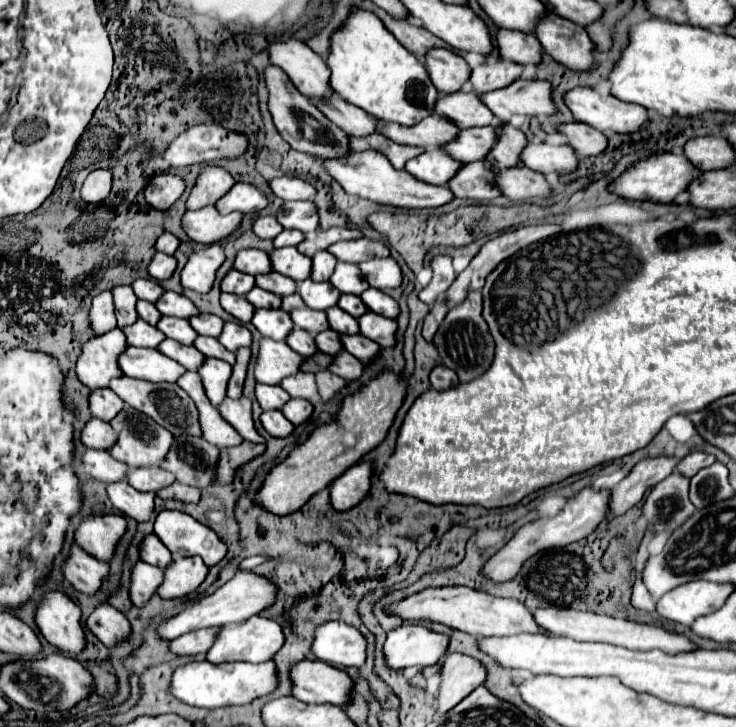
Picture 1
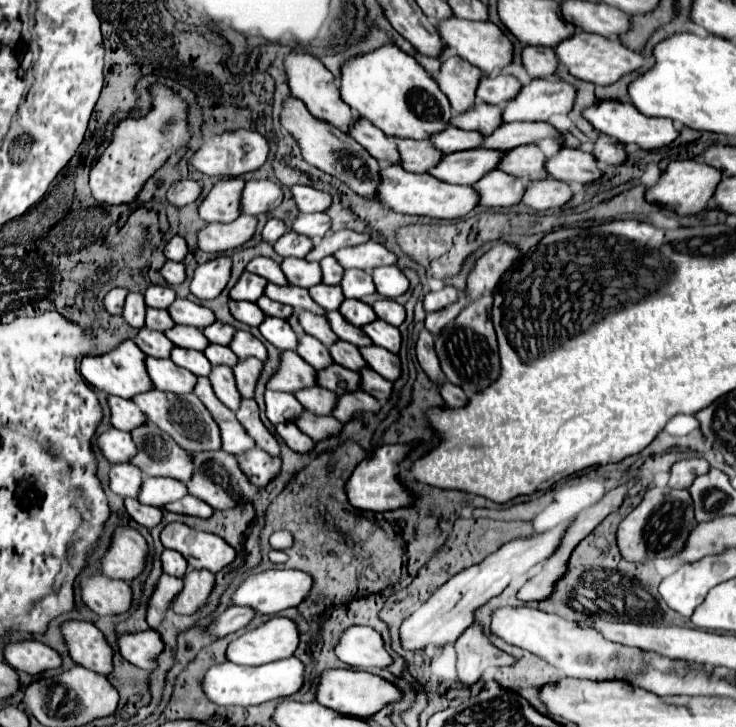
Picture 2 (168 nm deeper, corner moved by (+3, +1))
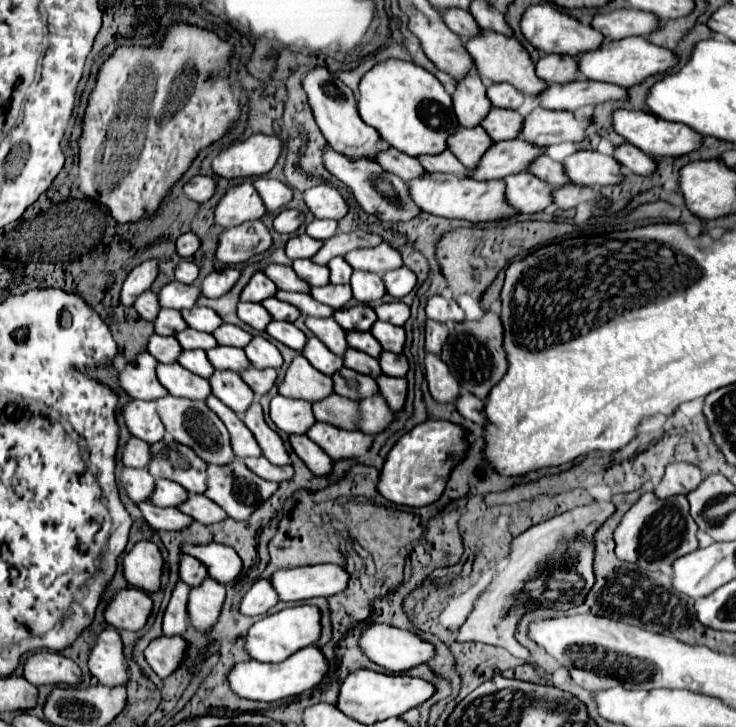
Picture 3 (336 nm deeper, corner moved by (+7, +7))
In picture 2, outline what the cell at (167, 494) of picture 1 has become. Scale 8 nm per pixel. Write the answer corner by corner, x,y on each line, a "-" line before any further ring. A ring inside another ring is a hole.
190,494
178,502
172,502
170,506
166,506
166,510
176,512
176,514
186,514
186,516
196,516
196,518
210,518
214,514
212,506
208,506
206,502
190,496

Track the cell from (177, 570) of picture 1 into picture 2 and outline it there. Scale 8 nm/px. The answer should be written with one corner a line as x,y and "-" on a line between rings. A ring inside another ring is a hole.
190,570
184,578
184,590
176,596
172,610
176,614
186,614
186,616
194,614
202,606
206,606
214,586
216,586
214,574
206,570

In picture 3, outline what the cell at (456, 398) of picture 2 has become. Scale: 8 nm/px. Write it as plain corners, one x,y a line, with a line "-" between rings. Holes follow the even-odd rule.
466,392
466,394
460,394
456,400
454,400
454,406
456,410
466,418
466,420
472,420
476,424
484,424
486,422
486,416
484,416
484,404
480,398
476,398
474,394

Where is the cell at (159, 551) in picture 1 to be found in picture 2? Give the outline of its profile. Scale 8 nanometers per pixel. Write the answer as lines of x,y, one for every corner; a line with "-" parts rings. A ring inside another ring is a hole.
164,550
162,552
162,566
164,566
166,574
176,576
176,578
184,578
186,570
188,570
186,558
180,552
174,552
174,550

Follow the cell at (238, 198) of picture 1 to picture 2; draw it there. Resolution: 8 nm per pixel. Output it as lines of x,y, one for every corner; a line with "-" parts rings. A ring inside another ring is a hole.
248,180
242,192
242,212
262,214
274,210
282,202
284,194
276,182
270,180

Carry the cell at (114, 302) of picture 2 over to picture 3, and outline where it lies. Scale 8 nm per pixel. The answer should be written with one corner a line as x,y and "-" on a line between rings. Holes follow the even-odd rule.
148,260
148,262
142,262
140,266
136,266
128,274
128,278
124,280
124,284
122,284
120,304
132,306
132,302
136,300
136,296
150,288
150,284
154,282
156,274
158,274
158,264
154,260

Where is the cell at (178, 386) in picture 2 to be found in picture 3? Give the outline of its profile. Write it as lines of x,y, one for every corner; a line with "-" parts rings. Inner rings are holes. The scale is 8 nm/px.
178,362
174,364
158,364
156,374
160,384
174,396
186,396
190,400
206,400
210,394
210,384
206,378
200,378
192,372
186,372

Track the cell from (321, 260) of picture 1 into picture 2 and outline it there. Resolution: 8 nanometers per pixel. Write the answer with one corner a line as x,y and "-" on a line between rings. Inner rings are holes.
328,256
320,262
322,266
322,274
324,274
324,284
330,284
330,286
338,286
342,282
342,276
344,276
344,268
336,262
336,258

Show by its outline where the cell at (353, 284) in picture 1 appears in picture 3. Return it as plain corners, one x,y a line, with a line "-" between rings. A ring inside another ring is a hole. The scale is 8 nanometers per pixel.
354,270
352,278
350,278
350,286
354,292
354,298
358,302
370,302
370,300
378,300
386,294
384,282
378,274
374,272
364,272
364,270

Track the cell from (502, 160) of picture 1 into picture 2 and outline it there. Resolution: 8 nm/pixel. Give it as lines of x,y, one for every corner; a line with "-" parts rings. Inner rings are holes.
520,146
518,150
506,152
500,170
506,170
508,174
526,180
542,180
548,178
544,164
546,164
546,156
540,152
538,146

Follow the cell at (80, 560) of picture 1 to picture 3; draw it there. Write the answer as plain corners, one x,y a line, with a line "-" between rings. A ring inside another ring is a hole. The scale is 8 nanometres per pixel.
134,586
122,588
104,608
104,620
120,630
138,632
144,628
152,610
150,596

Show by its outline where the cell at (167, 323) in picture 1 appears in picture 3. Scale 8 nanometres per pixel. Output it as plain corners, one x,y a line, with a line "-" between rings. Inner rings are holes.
186,328
186,330
178,332
178,334
176,334
176,340
180,342
180,346
182,346
184,350
196,350
196,348
208,350
208,348
218,346
216,340
214,340
214,336
210,336
210,334
206,334
206,332
194,332
192,328

